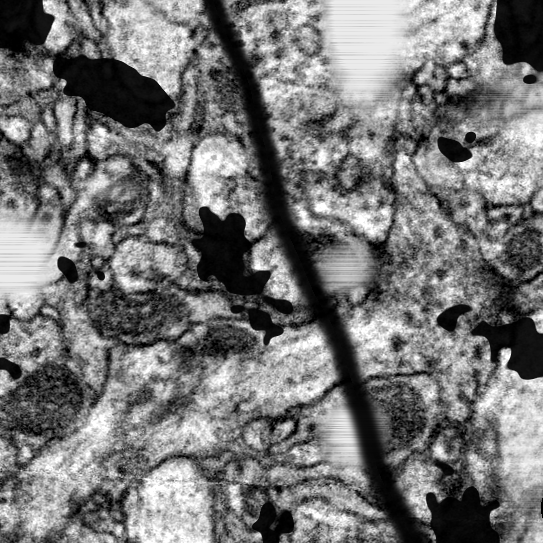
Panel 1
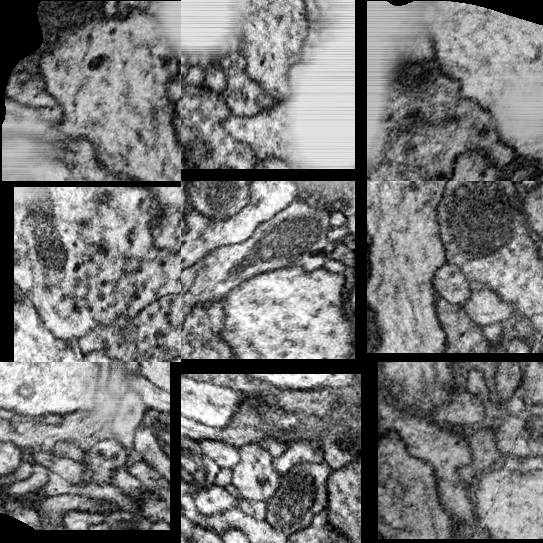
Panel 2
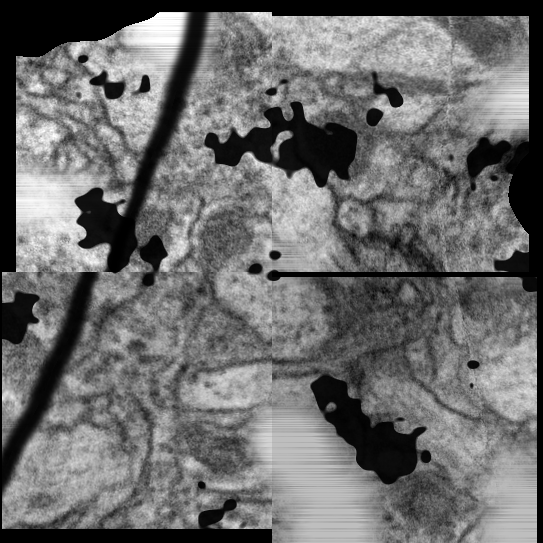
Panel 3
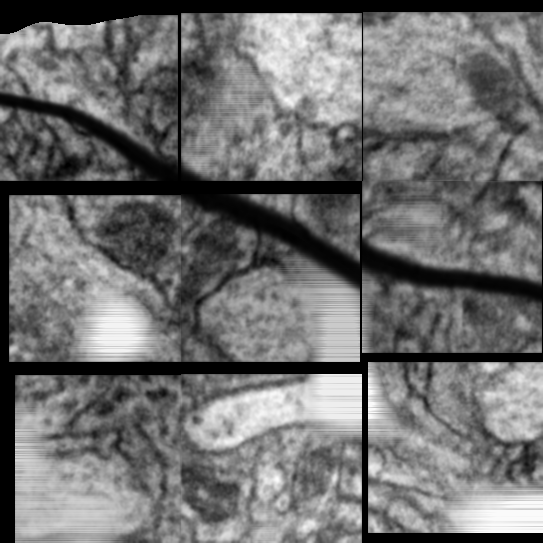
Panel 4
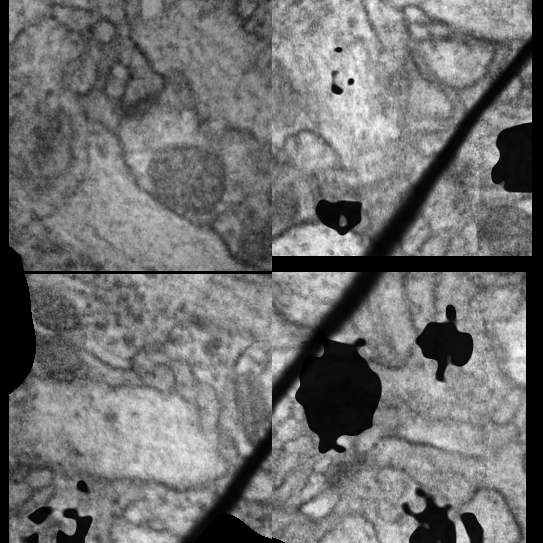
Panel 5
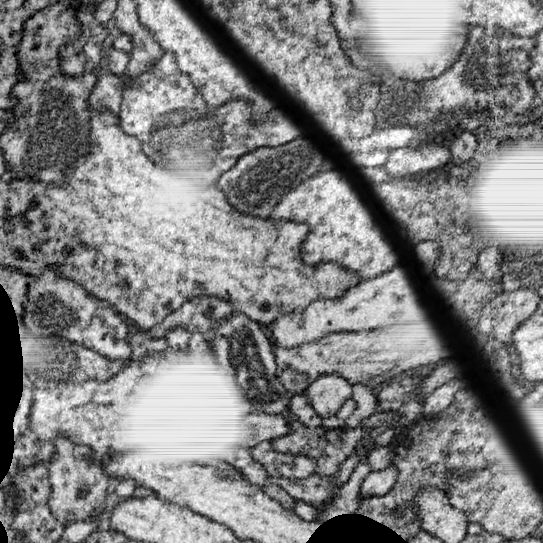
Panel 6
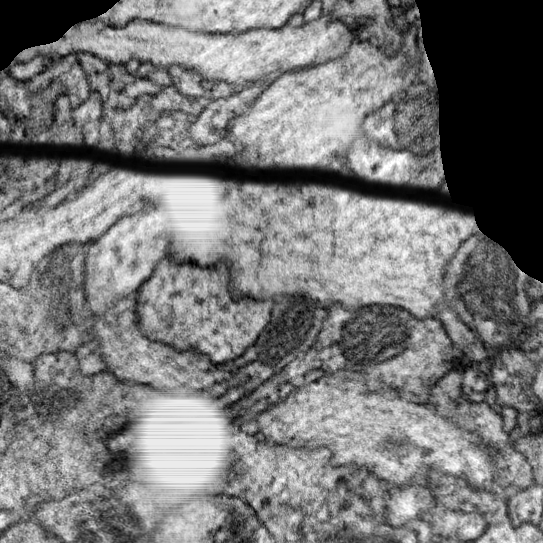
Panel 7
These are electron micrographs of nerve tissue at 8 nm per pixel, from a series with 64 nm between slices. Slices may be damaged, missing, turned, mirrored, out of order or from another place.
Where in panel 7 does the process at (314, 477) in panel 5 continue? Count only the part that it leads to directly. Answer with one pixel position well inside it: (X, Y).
(91, 139)

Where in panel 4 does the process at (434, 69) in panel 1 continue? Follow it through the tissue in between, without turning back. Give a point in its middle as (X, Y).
(40, 162)

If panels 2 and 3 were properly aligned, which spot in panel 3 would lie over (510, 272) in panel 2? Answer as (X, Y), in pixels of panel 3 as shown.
(393, 176)

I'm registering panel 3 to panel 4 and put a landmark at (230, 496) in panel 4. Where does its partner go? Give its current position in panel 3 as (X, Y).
(238, 449)

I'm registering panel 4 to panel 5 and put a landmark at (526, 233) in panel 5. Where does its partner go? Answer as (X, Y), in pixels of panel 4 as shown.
(509, 315)

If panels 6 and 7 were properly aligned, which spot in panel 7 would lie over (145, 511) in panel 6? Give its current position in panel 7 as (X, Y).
(280, 9)

